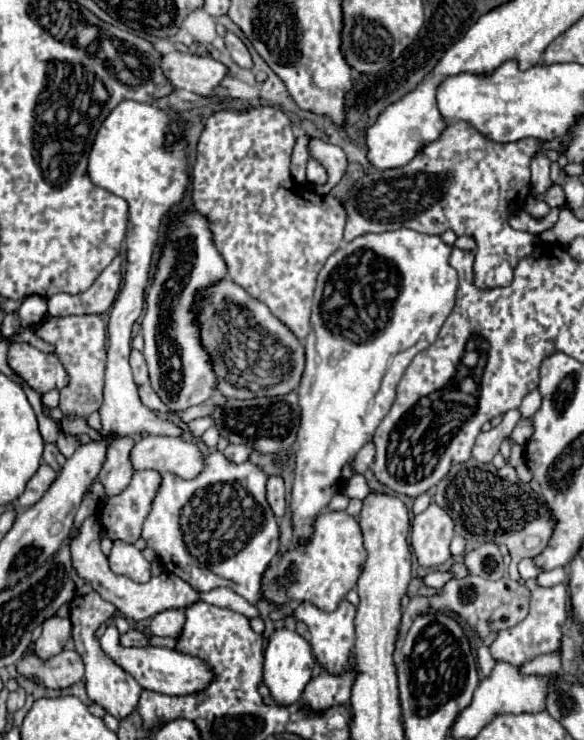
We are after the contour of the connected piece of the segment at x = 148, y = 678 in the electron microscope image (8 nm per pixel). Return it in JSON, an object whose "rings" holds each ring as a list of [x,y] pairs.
{"rings":[[[113,624],[107,626],[105,634],[101,636],[101,648],[121,666],[125,668],[145,690],[167,694],[167,696],[189,696],[205,692],[215,680],[215,670],[205,660],[199,660],[197,656],[187,656],[177,650],[169,648],[155,648],[155,646],[143,646],[143,648],[123,648],[119,644],[119,632]]]}

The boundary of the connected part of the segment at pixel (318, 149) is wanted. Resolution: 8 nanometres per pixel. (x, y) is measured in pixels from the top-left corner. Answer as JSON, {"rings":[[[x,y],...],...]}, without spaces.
{"rings":[[[311,138],[311,142],[309,142],[309,154],[315,156],[319,162],[323,162],[323,166],[329,174],[327,184],[317,186],[317,192],[329,194],[347,172],[347,156],[339,146],[333,146],[325,140],[315,140],[315,138]]]}

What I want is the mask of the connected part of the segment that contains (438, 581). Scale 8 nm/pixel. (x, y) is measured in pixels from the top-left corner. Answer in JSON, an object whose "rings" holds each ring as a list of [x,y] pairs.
{"rings":[[[435,570],[435,572],[429,572],[423,582],[425,586],[431,586],[431,588],[441,588],[443,584],[447,584],[447,580],[451,580],[453,574],[447,572],[447,570]]]}

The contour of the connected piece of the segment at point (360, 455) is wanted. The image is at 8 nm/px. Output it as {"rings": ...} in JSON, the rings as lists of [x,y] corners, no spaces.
{"rings":[[[367,442],[355,456],[355,462],[353,462],[353,470],[357,474],[363,474],[371,464],[373,464],[373,458],[375,458],[375,446],[371,442]]]}

